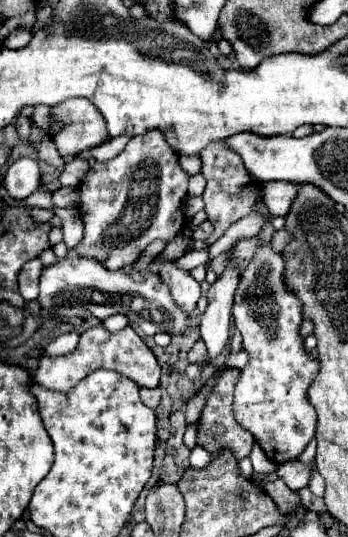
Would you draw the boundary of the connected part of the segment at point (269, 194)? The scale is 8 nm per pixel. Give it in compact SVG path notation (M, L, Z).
M288 182L262 184L262 198L272 216L286 216L294 194L296 194L296 188L294 188L294 184L288 184Z

